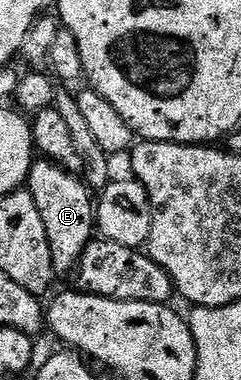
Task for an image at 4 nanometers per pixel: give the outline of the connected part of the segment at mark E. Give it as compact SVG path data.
M38 159L30 167L25 188L30 190L36 211L40 211L40 219L44 219L44 231L48 231L55 274L62 275L69 269L71 272L96 233L96 201L90 186L77 172L67 169L65 165L53 159Z

